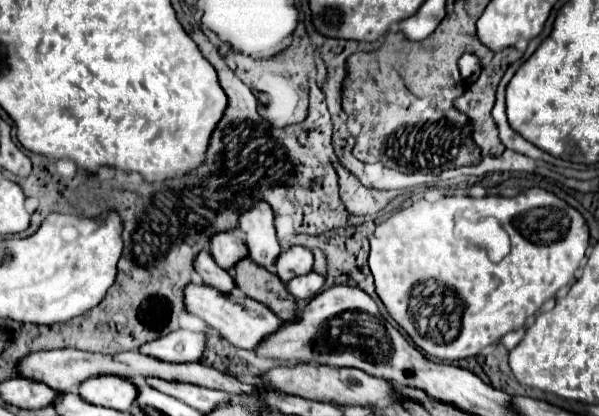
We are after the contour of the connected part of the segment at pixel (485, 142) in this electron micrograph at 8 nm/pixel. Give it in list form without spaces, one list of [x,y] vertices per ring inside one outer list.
[[[508,47],[508,49],[504,49],[504,51],[498,51],[498,53],[492,57],[492,61],[482,67],[480,77],[466,89],[466,93],[456,99],[456,109],[460,109],[460,113],[464,113],[464,115],[472,121],[472,129],[474,129],[472,135],[474,135],[476,145],[482,149],[482,155],[494,155],[494,157],[498,157],[498,155],[504,153],[504,149],[506,149],[506,147],[502,145],[500,137],[498,137],[498,129],[496,129],[496,123],[494,123],[494,119],[492,119],[492,107],[494,107],[494,101],[496,101],[496,87],[498,87],[502,75],[506,73],[508,65],[510,65],[512,61],[520,59],[520,57],[522,57],[522,51],[518,51],[516,47]]]

